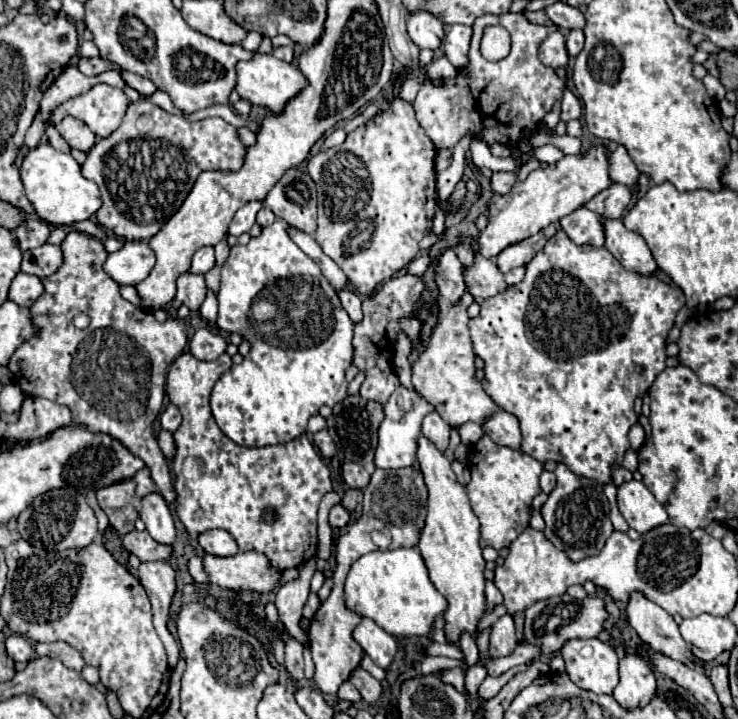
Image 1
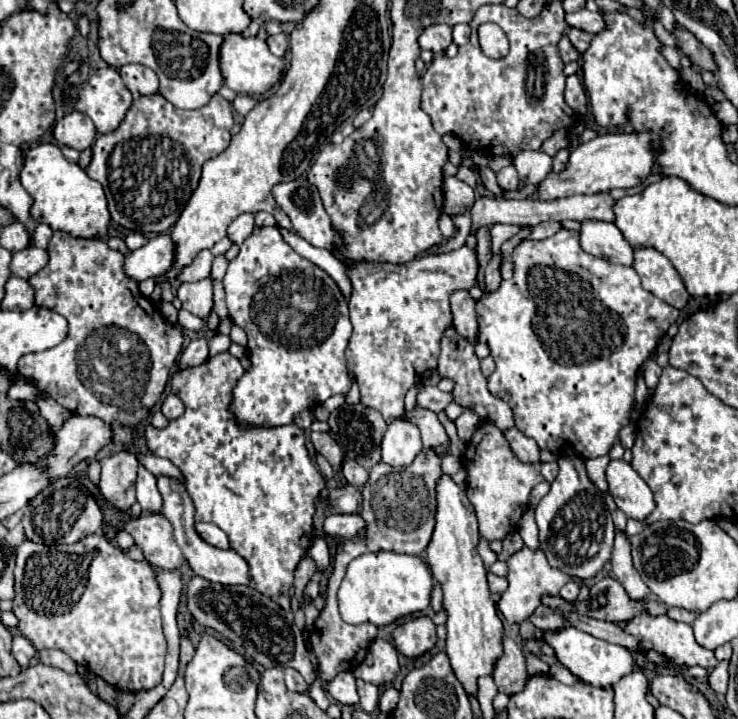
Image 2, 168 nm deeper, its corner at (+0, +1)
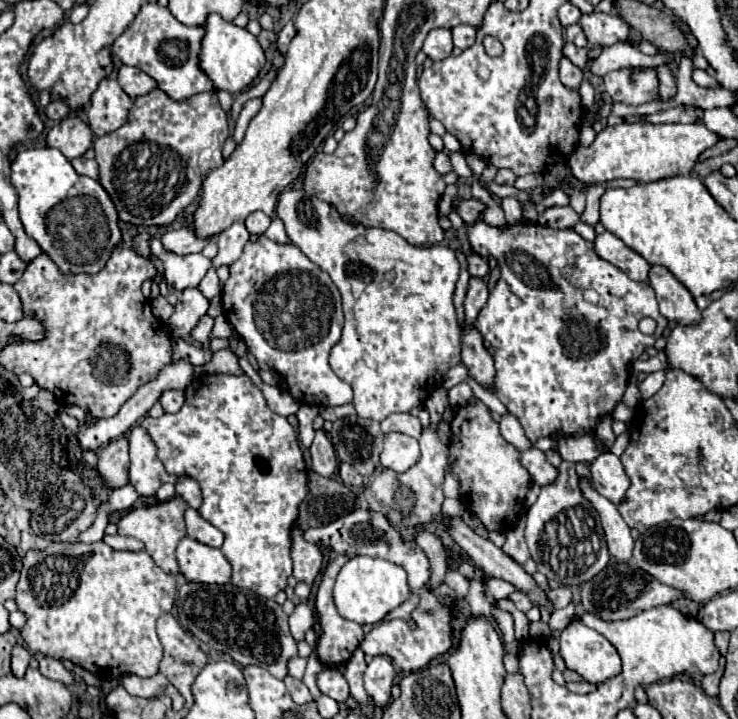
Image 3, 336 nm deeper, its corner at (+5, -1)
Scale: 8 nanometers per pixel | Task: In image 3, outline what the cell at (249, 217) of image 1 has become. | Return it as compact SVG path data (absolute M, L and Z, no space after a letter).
M237 221L233 223L229 229L225 229L219 237L217 237L217 245L219 245L219 251L217 255L211 259L213 267L221 267L221 265L231 265L235 263L239 257L241 257L241 251L245 247L245 243L249 241L249 231L245 227L245 223Z

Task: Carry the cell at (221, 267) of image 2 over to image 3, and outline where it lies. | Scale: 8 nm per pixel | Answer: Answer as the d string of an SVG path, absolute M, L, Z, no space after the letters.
M209 269L209 271L207 271L207 275L205 275L205 277L203 277L203 281L199 283L199 291L201 291L207 299L213 299L215 295L221 295L219 279L217 279L215 269Z

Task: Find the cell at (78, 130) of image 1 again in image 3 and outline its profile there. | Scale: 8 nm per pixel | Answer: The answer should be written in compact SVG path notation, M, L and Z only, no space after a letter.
M69 115L51 127L45 141L49 147L59 149L67 159L75 159L83 157L93 145L93 133L85 121L77 115Z

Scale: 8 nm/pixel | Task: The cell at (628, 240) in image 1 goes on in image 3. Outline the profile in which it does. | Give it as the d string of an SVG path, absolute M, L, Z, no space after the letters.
M653 265L649 271L651 287L657 293L661 315L679 325L697 325L701 311L697 309L691 293L669 273L665 267Z

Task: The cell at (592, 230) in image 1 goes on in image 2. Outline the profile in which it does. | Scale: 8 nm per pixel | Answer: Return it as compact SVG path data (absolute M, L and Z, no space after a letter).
M582 221L580 223L580 247L594 255L608 259L612 263L630 265L632 261L632 247L622 237L620 229L614 223L606 221Z

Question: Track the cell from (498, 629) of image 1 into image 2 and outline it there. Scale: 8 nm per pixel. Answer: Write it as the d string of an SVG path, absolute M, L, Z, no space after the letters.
M508 635L502 637L502 657L496 659L492 677L498 691L506 695L522 691L528 681L522 647L516 641L512 641Z

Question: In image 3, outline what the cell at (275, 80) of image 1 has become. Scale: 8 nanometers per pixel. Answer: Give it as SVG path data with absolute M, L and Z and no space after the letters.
M217 13L207 15L203 29L205 37L201 41L201 53L199 53L201 71L213 81L215 91L223 89L231 95L237 95L239 91L243 91L247 85L253 83L253 79L265 65L265 53L257 43L257 37L251 35L247 29L221 19L221 15Z

